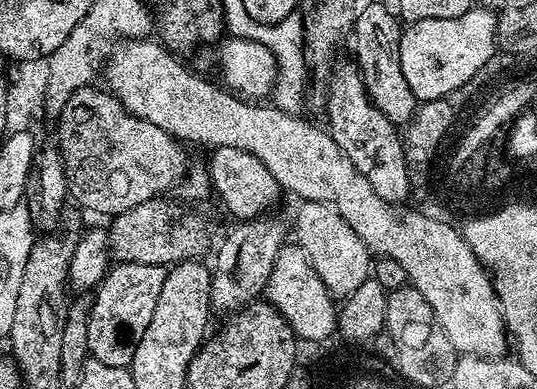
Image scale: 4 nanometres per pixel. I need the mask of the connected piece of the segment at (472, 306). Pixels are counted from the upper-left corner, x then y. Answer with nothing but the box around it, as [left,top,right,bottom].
[105,37,509,359]

